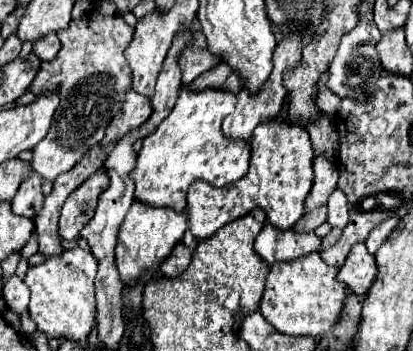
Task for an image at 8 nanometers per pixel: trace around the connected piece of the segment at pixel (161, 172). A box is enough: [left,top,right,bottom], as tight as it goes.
[131,89,251,211]

